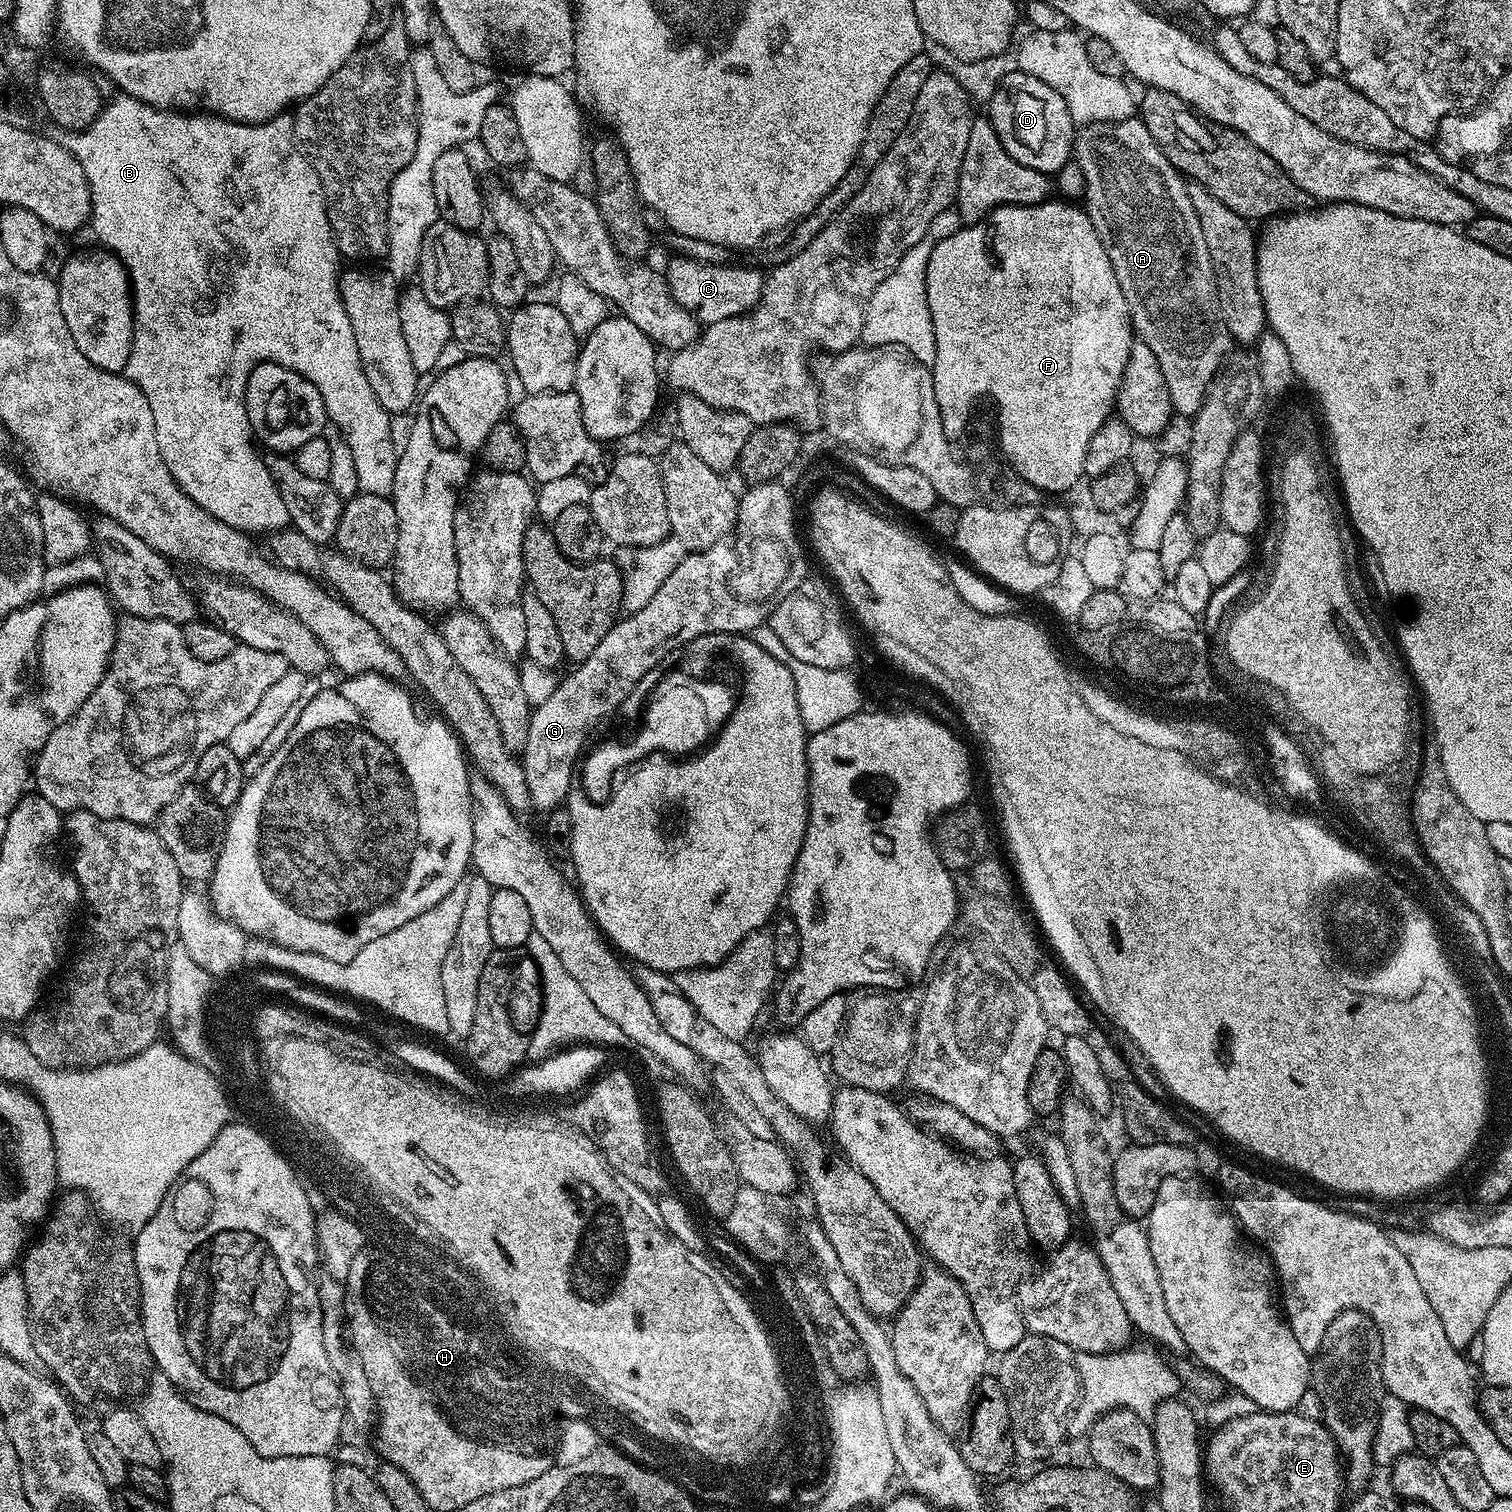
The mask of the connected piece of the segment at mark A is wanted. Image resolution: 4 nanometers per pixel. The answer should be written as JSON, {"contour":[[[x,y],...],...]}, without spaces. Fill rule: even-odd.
{"contour":[[[1140,118],[1081,127],[1075,138],[1074,163],[1080,167],[1084,179],[1082,207],[1088,213],[1090,222],[1110,258],[1110,266],[1114,266],[1114,274],[1118,278],[1118,286],[1122,286],[1122,298],[1126,298],[1135,335],[1142,342],[1146,342],[1146,346],[1150,346],[1150,350],[1154,350],[1154,355],[1158,357],[1158,366],[1162,366],[1162,375],[1166,377],[1166,386],[1170,386],[1170,398],[1175,415],[1195,417],[1200,411],[1200,405],[1204,403],[1204,394],[1210,381],[1229,355],[1230,337],[1224,325],[1222,310],[1218,306],[1218,290],[1214,282],[1214,266],[1210,262],[1210,250],[1206,250],[1206,238],[1202,238],[1202,226],[1198,222],[1198,214],[1194,214],[1194,204],[1190,202],[1188,184],[1174,165],[1167,161],[1166,155],[1162,154],[1157,142],[1150,136],[1150,130]]]}

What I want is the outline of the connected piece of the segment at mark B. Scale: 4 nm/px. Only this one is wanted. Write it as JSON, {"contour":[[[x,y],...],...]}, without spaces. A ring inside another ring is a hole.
{"contour":[[[116,94],[100,109],[98,118],[83,132],[67,137],[67,151],[80,163],[84,177],[88,179],[88,189],[92,199],[90,229],[101,240],[103,247],[115,256],[128,269],[128,278],[132,286],[132,317],[134,334],[132,349],[126,375],[134,380],[141,390],[146,390],[150,398],[158,402],[164,420],[184,420],[196,436],[188,440],[192,448],[163,448],[161,452],[184,452],[184,456],[196,456],[192,464],[172,464],[169,470],[172,477],[182,485],[185,494],[198,506],[202,506],[211,516],[216,516],[232,528],[247,530],[249,533],[264,532],[268,528],[268,508],[256,500],[248,500],[248,448],[240,444],[240,424],[242,428],[242,397],[250,374],[260,364],[281,364],[294,370],[302,378],[309,380],[322,396],[328,419],[334,425],[342,426],[345,445],[354,456],[355,470],[358,473],[359,491],[379,496],[391,495],[394,474],[397,470],[398,446],[394,444],[392,434],[392,416],[378,402],[370,390],[362,362],[358,358],[358,342],[354,342],[354,330],[350,330],[350,318],[346,318],[344,303],[340,301],[338,283],[338,253],[336,239],[332,237],[328,211],[324,201],[324,191],[318,174],[312,169],[304,153],[296,146],[296,135],[292,132],[292,116],[281,114],[264,124],[241,124],[234,120],[225,120],[223,116],[211,114],[185,114],[180,110],[161,110],[152,108],[132,96]],[[160,392],[168,400],[160,400]]]}

